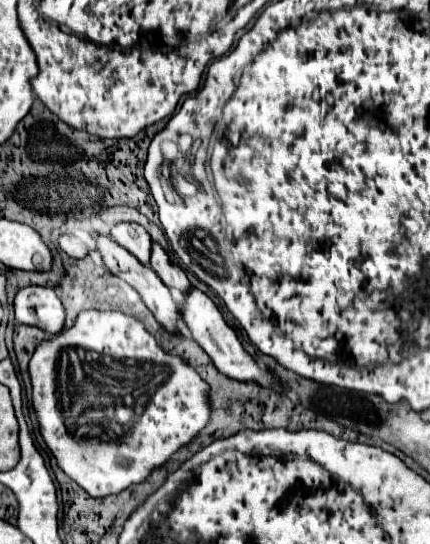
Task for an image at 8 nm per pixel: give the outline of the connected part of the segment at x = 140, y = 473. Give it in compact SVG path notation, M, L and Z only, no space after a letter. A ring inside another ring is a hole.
M83 311L83 313L79 313L79 317L71 329L59 333L51 341L43 341L35 349L35 353L29 361L29 373L31 373L31 385L33 385L33 407L37 411L37 421L41 425L41 435L43 435L45 443L51 449L51 453L55 455L59 467L73 481L77 481L91 497L105 497L111 493L119 493L133 483L145 481L149 471L153 471L155 467L159 467L167 459L171 459L171 455L179 447L189 443L207 425L207 419L209 419L209 403L207 403L207 389L209 387L203 383L203 379L199 379L199 375L195 371L191 371L191 367L185 361L181 361L179 357L167 355L157 345L155 337L145 331L141 321L137 321L129 315L123 315L123 313L111 313L111 311ZM85 359L91 359L93 363L91 365L87 363L87 367L85 367L85 363L81 365L81 361L85 361Z

